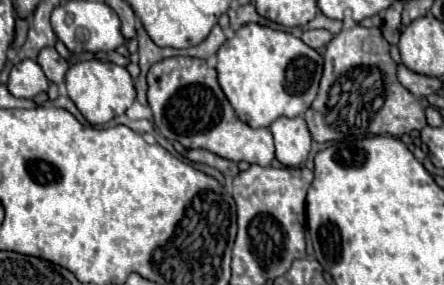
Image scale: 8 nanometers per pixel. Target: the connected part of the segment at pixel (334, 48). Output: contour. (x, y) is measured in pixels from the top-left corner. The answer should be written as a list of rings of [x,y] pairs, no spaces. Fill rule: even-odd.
[[[354,26],[332,38],[324,54],[324,76],[320,90],[304,120],[314,142],[330,142],[342,136],[390,134],[400,138],[426,126],[422,102],[396,78],[396,62],[380,28]]]

